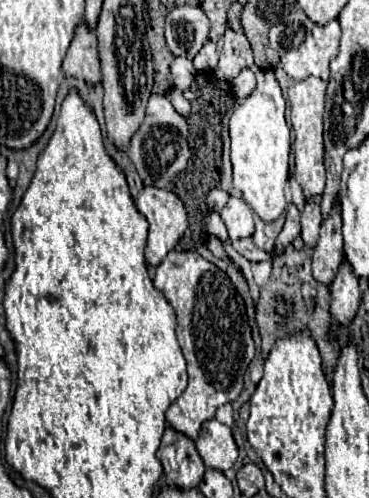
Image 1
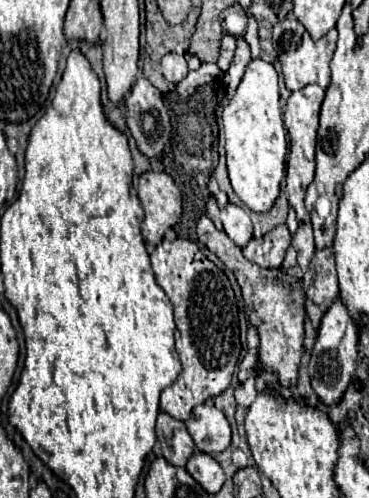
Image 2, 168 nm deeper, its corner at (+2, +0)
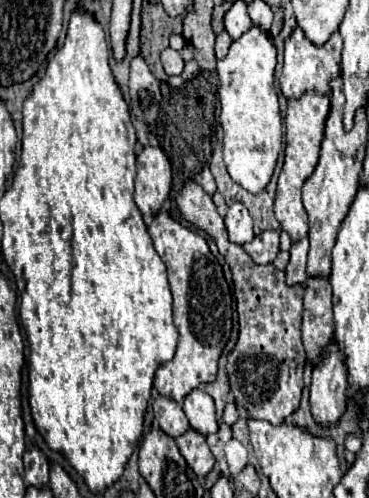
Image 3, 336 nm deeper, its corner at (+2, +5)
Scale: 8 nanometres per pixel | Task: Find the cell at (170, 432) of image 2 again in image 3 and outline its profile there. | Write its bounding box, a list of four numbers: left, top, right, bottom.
[153,396,189,436]

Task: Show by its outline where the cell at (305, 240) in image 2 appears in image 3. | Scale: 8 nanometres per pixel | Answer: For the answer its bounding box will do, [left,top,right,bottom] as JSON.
[285,240,309,286]

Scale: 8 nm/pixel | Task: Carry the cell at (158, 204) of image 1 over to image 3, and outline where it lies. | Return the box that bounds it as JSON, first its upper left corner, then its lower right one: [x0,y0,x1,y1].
[135,146,171,220]

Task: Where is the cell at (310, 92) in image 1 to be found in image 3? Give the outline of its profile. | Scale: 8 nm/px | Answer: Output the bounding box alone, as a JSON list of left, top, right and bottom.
[275,92,329,242]

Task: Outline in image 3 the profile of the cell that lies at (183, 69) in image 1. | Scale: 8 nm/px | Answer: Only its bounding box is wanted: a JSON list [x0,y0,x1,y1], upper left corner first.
[161,48,183,74]

